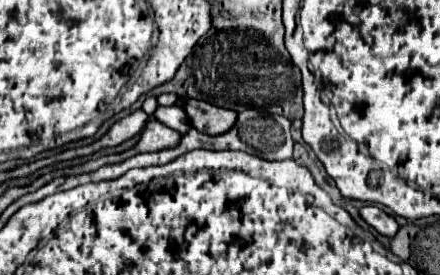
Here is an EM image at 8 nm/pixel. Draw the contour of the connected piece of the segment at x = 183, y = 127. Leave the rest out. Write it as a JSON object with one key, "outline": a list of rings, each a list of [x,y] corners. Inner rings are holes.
{"outline":[[[173,104],[173,106],[157,106],[155,118],[159,122],[163,122],[165,126],[181,132],[181,134],[185,134],[191,128],[191,122],[189,122],[185,110],[181,106],[177,106],[177,104]]]}

